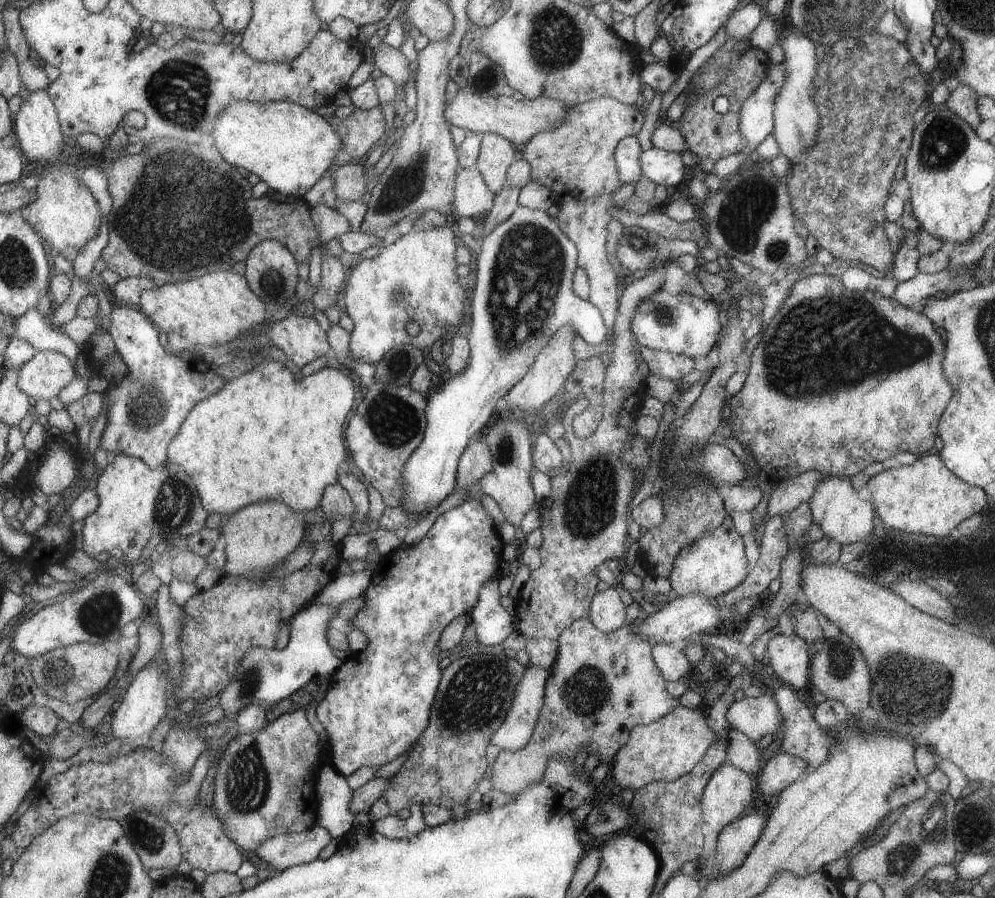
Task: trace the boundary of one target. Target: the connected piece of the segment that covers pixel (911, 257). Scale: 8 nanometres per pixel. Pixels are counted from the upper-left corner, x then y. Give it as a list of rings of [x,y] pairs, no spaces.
[[[905,231],[905,236],[899,244],[899,250],[895,254],[895,262],[892,265],[891,277],[895,280],[905,281],[919,273],[917,262],[919,259],[917,233]]]

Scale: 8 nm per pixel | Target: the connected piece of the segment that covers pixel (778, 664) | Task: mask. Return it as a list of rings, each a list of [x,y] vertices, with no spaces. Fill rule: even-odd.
[[[777,634],[765,644],[765,656],[769,660],[766,672],[781,679],[789,687],[811,687],[809,683],[809,654],[807,644],[799,636]]]

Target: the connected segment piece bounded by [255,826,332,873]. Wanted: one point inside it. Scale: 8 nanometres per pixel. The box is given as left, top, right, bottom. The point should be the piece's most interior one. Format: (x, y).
(282, 851)

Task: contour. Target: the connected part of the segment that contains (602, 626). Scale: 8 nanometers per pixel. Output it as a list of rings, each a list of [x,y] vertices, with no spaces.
[[[615,587],[596,592],[591,598],[589,620],[600,632],[609,633],[625,624],[625,610]]]

